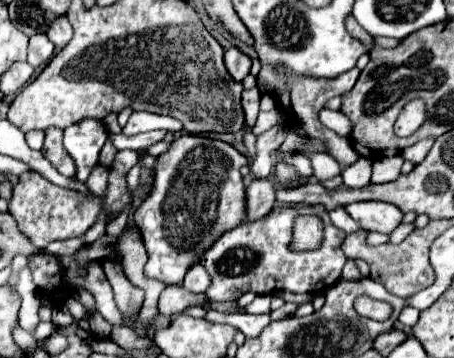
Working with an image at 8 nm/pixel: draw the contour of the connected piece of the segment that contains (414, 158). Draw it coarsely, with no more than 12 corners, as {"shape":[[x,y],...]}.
{"shape":[[433,140],[413,144],[401,152],[405,160],[419,164],[433,146]]}

